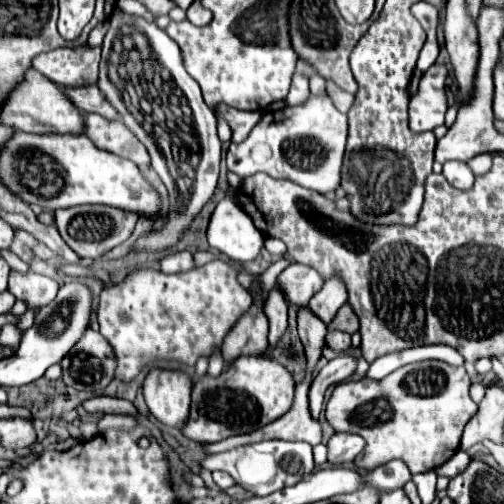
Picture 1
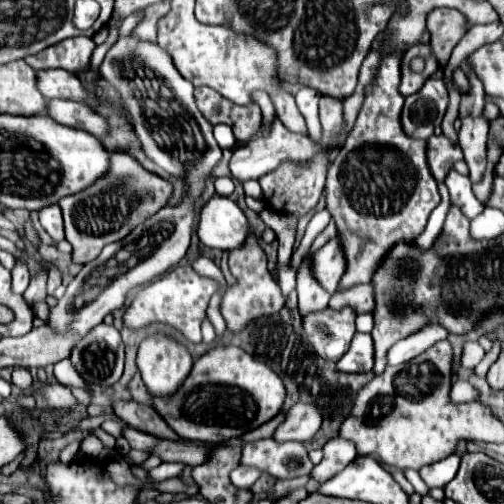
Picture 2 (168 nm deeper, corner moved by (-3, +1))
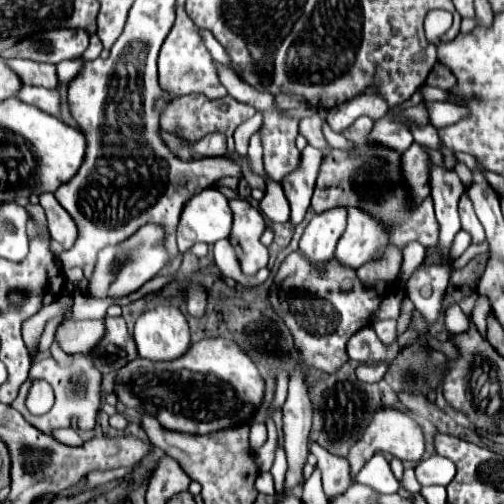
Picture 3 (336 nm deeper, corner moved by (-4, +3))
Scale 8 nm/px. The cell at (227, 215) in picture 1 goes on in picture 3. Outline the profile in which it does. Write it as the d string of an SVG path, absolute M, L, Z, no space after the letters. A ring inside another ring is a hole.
M206 187L198 195L192 195L180 215L178 223L178 247L180 253L188 251L194 243L216 243L230 235L232 211L228 199L218 187Z

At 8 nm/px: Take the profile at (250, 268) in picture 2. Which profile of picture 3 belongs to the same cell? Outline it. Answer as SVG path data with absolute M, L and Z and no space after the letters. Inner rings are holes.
M232 199L230 209L234 215L230 243L238 247L238 259L246 275L254 275L268 263L268 249L260 243L260 235L266 227L264 215L246 199Z

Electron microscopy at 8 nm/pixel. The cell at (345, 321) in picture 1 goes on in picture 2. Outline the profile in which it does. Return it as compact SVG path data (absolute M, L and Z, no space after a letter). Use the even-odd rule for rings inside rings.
M365 283L365 285L357 285L353 289L347 289L343 295L337 295L333 293L331 301L329 301L329 307L339 311L343 307L351 307L357 315L359 313L369 313L373 309L373 297L371 297L371 285Z

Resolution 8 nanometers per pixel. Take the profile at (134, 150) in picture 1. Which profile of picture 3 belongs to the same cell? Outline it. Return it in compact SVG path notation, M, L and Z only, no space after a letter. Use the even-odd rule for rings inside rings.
M22 85L18 95L20 101L36 105L38 109L50 113L50 115L58 115L60 109L60 97L56 89L46 89L46 87L34 87L34 85Z

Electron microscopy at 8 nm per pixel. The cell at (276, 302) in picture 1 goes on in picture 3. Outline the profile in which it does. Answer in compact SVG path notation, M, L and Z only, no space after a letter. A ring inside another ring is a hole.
M304 147L300 153L300 165L280 181L292 209L290 215L292 223L300 223L304 219L306 209L310 207L310 195L314 191L320 161L322 161L322 151L314 147Z

